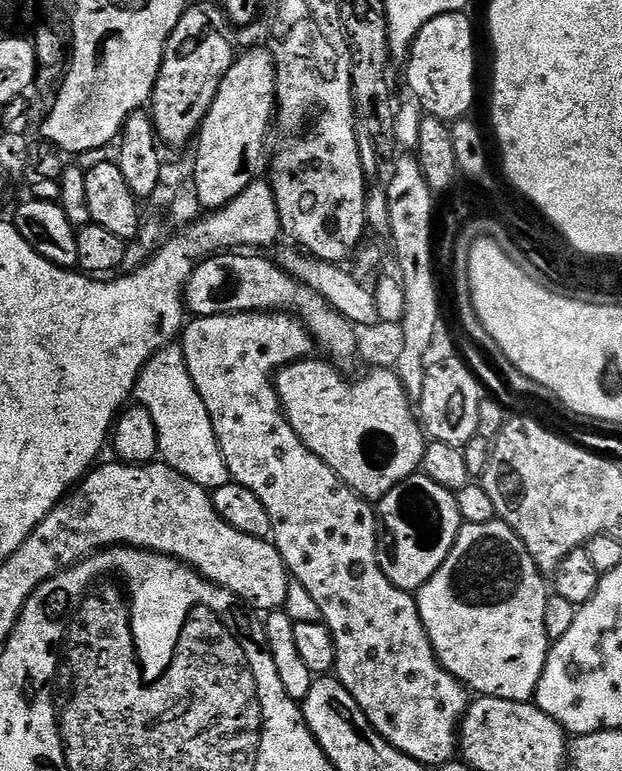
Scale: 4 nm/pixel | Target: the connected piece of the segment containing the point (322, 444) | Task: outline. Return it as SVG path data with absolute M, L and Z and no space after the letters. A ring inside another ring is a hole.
M327 359L295 360L280 369L274 377L276 393L284 408L284 417L294 426L298 438L315 456L322 458L345 486L369 502L379 502L396 484L417 475L424 462L426 433L414 411L402 382L391 368L368 370L357 380L347 380L335 363Z

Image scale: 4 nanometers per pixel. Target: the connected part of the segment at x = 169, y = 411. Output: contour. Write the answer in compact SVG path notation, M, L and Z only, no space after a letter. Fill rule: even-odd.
M179 347L163 348L150 358L150 362L145 364L144 369L140 372L134 396L135 399L140 399L137 401L143 408L150 410L150 418L154 418L154 426L158 426L158 446L163 463L178 470L178 474L190 478L190 482L209 490L230 483L230 477L222 458L222 450L218 446L218 438L214 434L214 426L210 422L210 414L206 410L206 406L199 403L194 395L190 370L186 366L183 351Z

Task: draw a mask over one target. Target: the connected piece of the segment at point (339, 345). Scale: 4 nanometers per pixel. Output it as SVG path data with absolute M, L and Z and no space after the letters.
M229 250L223 254L203 260L189 278L184 288L184 302L193 317L217 316L223 312L291 312L299 316L313 341L321 348L325 357L333 361L356 360L355 328L342 314L326 300L315 293L310 286L298 281L284 271L279 263L271 264L260 254L237 254Z

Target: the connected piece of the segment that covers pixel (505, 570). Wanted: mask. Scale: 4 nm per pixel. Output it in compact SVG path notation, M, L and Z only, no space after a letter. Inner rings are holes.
M497 518L481 524L464 524L450 550L450 554L446 558L446 562L442 562L442 566L438 566L438 570L430 578L430 582L423 584L416 596L416 605L424 623L424 629L430 638L437 658L440 660L440 665L454 679L459 680L465 688L480 696L493 696L510 702L529 703L536 695L536 687L544 673L550 647L550 641L546 634L546 602L550 595L550 588L549 585L548 588L544 585L544 580L546 580L545 573L541 572L534 562L534 558L530 558L530 550L526 550L522 538L518 538L518 534L514 534L514 530L510 530L510 526L506 526L503 520Z

